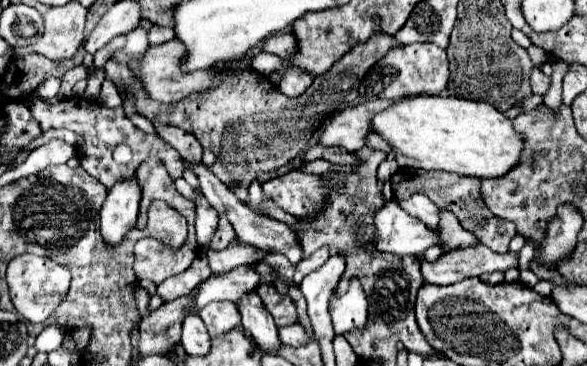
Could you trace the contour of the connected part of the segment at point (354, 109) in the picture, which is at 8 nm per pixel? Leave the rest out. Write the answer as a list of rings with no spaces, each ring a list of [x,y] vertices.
[[[367,100],[347,106],[343,112],[335,114],[321,134],[321,144],[341,146],[349,152],[361,150],[367,144],[367,136],[373,132],[373,116],[395,104],[393,100]]]

